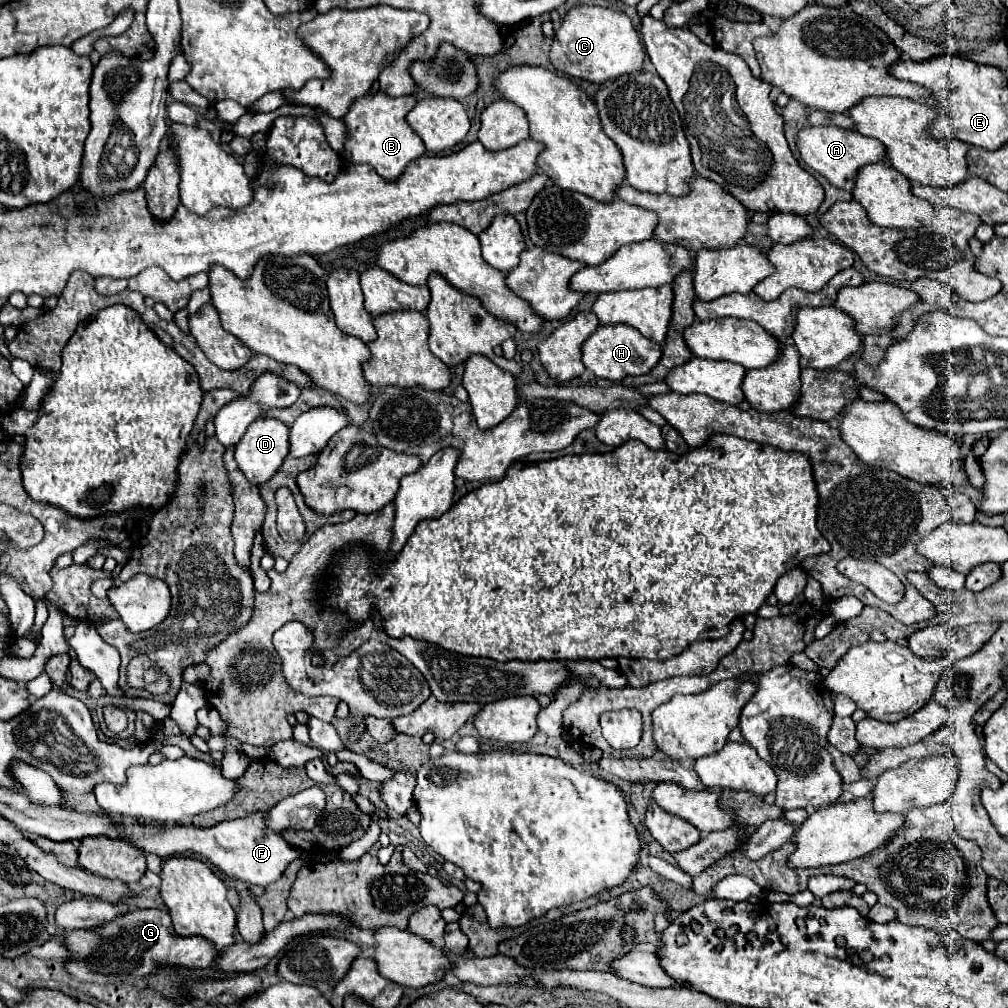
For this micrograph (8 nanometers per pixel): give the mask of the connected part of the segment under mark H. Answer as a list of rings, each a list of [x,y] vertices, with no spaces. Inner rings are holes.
[[[617,323],[615,327],[603,327],[599,325],[597,331],[583,343],[583,363],[589,371],[595,373],[595,377],[609,379],[609,381],[621,381],[627,375],[645,375],[649,373],[661,359],[661,345],[639,335],[633,327],[625,327],[623,323]]]

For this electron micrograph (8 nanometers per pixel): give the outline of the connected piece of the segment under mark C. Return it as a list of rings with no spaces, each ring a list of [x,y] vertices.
[[[577,5],[567,11],[559,29],[555,31],[549,59],[553,67],[565,75],[605,83],[607,79],[641,71],[645,51],[631,19],[623,11],[597,5]]]

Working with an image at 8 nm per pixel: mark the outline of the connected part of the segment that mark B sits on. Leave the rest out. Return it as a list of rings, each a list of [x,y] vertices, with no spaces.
[[[383,91],[367,93],[365,97],[353,101],[349,113],[341,119],[347,127],[345,151],[351,155],[353,163],[369,163],[379,175],[383,175],[383,179],[393,181],[403,173],[409,161],[421,157],[425,153],[425,145],[405,123],[405,115],[415,103],[413,95],[391,99],[391,95],[383,95]]]

